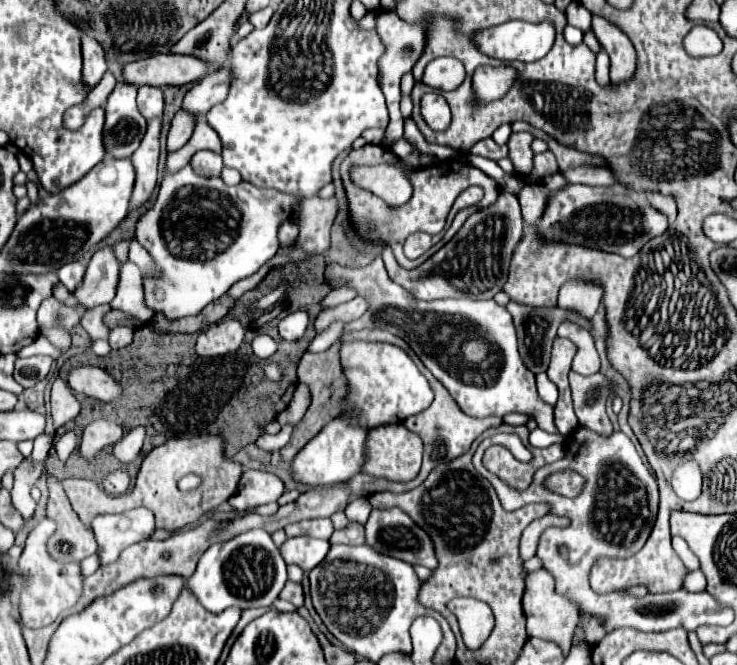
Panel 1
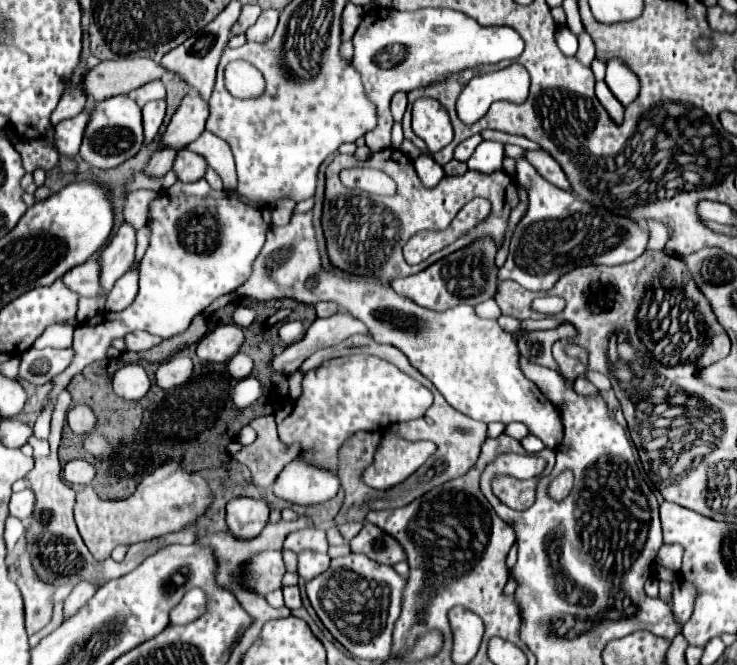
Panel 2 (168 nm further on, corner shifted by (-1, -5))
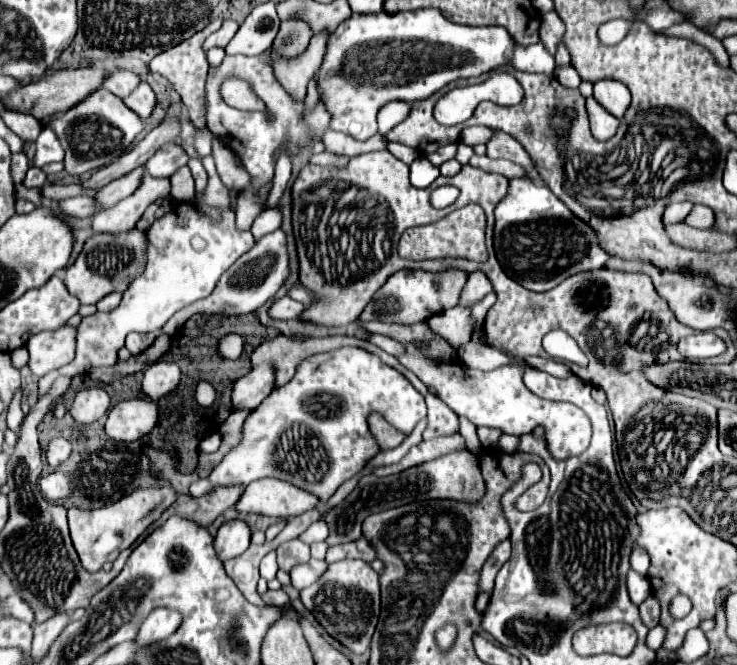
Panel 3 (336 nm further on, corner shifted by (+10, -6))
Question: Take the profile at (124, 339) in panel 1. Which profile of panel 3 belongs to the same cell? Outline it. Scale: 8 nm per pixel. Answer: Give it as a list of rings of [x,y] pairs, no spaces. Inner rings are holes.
[[[129,333],[127,343],[125,343],[125,347],[131,351],[131,355],[143,353],[149,345],[151,345],[149,343],[149,335],[143,335],[143,333]]]

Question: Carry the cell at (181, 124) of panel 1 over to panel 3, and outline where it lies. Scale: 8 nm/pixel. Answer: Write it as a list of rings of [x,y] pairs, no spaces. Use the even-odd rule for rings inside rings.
[[[137,167],[131,173],[127,173],[125,177],[119,177],[115,181],[111,181],[109,185],[101,187],[99,193],[95,195],[97,203],[103,209],[107,209],[107,207],[113,207],[117,201],[133,195],[137,191],[137,185],[141,185],[141,177],[143,175],[145,175],[145,169],[143,167]]]

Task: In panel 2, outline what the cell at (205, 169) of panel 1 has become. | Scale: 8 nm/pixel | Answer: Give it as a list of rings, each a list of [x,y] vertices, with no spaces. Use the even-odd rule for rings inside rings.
[[[182,148],[176,152],[172,172],[176,174],[176,178],[180,182],[196,182],[196,180],[204,178],[206,168],[208,168],[208,164],[200,154],[194,154],[188,148]]]

